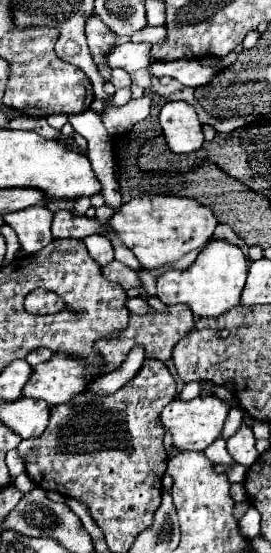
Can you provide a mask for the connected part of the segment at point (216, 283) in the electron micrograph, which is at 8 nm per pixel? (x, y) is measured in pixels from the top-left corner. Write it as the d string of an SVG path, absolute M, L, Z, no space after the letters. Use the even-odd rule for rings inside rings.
M210 241L208 247L198 255L196 263L184 271L168 271L158 277L156 297L166 305L190 305L196 317L218 317L240 303L242 289L246 285L246 259L240 247L226 241Z

